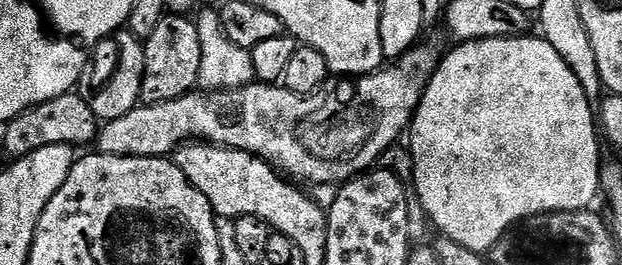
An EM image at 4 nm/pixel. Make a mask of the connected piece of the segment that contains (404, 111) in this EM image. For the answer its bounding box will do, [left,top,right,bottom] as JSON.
[95,43,443,186]

